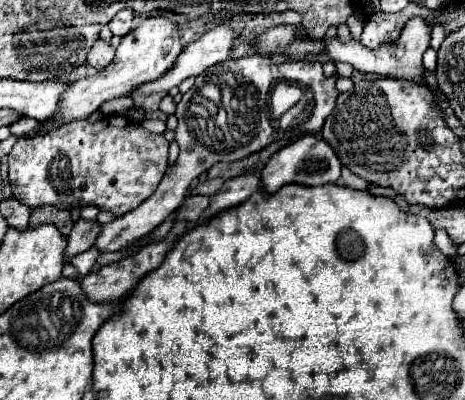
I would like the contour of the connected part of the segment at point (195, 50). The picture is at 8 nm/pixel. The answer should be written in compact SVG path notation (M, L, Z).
M217 26L211 32L203 34L199 40L191 42L181 58L177 58L175 66L163 74L159 80L149 82L135 90L135 94L153 94L153 92L169 92L179 86L189 76L199 76L213 64L219 64L231 56L231 46L237 34L229 26Z

